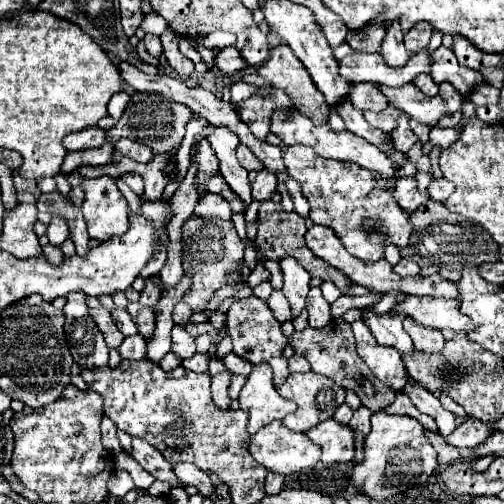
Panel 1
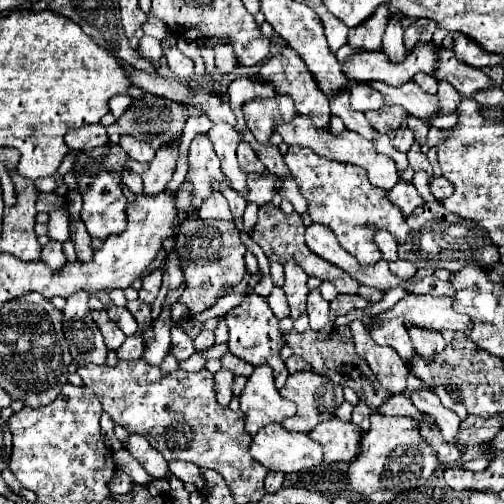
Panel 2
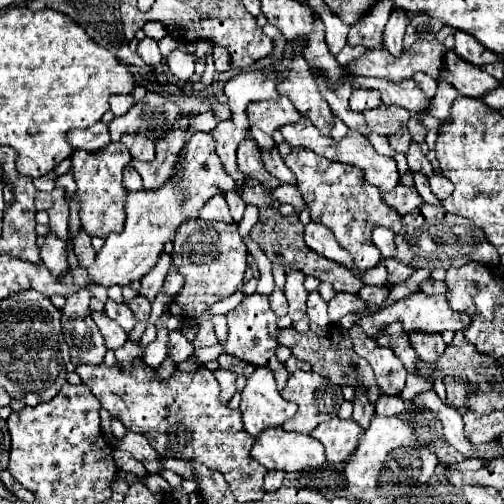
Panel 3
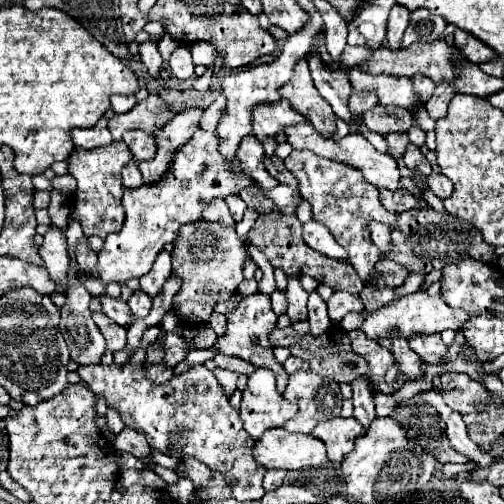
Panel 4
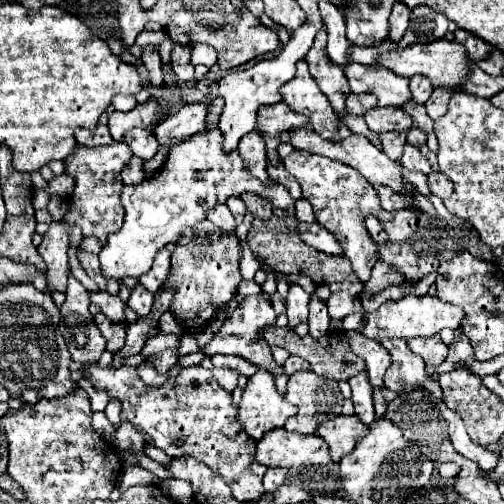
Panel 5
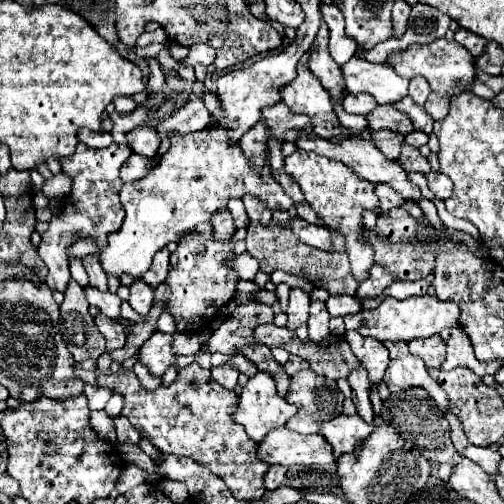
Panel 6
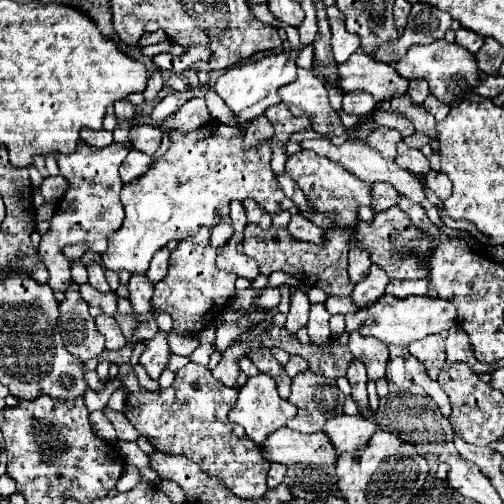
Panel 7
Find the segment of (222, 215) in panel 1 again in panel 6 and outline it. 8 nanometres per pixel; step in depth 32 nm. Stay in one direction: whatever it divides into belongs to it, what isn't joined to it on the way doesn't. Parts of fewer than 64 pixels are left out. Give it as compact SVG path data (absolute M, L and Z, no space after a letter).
M226 210L226 212L216 212L214 216L212 216L212 226L214 226L214 240L218 242L224 242L224 240L230 240L232 236L234 236L234 232L236 232L236 228L234 228L234 222L232 222L232 216L230 216L230 212Z

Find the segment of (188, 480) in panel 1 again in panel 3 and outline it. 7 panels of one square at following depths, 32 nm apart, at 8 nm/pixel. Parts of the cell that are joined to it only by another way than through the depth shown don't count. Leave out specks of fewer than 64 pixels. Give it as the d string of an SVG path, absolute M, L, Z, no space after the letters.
M160 456L160 460L162 460L162 466L164 466L164 468L176 472L176 474L182 476L182 478L190 478L190 480L192 480L192 470L188 468L188 462L184 462L184 460L174 460L174 458L170 458L170 460L166 462L162 456Z

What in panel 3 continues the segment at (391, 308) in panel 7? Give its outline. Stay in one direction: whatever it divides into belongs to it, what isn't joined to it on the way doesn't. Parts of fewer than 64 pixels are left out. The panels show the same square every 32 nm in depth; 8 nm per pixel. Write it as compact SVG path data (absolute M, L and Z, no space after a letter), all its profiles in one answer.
M416 292L416 294L410 294L398 302L394 302L392 306L386 306L386 308L380 308L376 314L370 314L370 316L356 316L356 314L346 314L342 316L340 320L340 326L350 330L354 326L360 326L370 338L374 338L378 332L382 332L386 326L394 324L394 322L400 322L404 332L410 334L410 332L426 332L426 334L436 334L436 332L444 332L444 330L464 330L464 326L468 324L468 314L464 312L456 312L448 306L446 298L440 294L440 296L428 296L424 292Z

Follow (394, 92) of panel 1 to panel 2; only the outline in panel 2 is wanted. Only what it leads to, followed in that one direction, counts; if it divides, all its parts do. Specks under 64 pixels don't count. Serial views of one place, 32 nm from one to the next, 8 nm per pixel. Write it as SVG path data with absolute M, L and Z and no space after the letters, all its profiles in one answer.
M372 80L372 82L364 82L364 84L378 90L380 94L384 94L384 102L388 106L398 104L408 114L412 114L416 118L426 120L426 118L432 118L438 112L436 96L428 96L426 92L422 92L420 86L414 80L408 80L400 86L388 86L386 82L380 82L380 80Z

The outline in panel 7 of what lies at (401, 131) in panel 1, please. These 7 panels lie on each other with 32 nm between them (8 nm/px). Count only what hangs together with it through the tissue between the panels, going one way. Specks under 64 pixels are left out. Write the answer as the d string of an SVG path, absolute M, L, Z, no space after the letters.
M378 128L372 132L372 136L368 136L366 142L370 148L380 152L384 158L394 160L396 158L396 144L400 140L402 140L402 136L394 128Z

